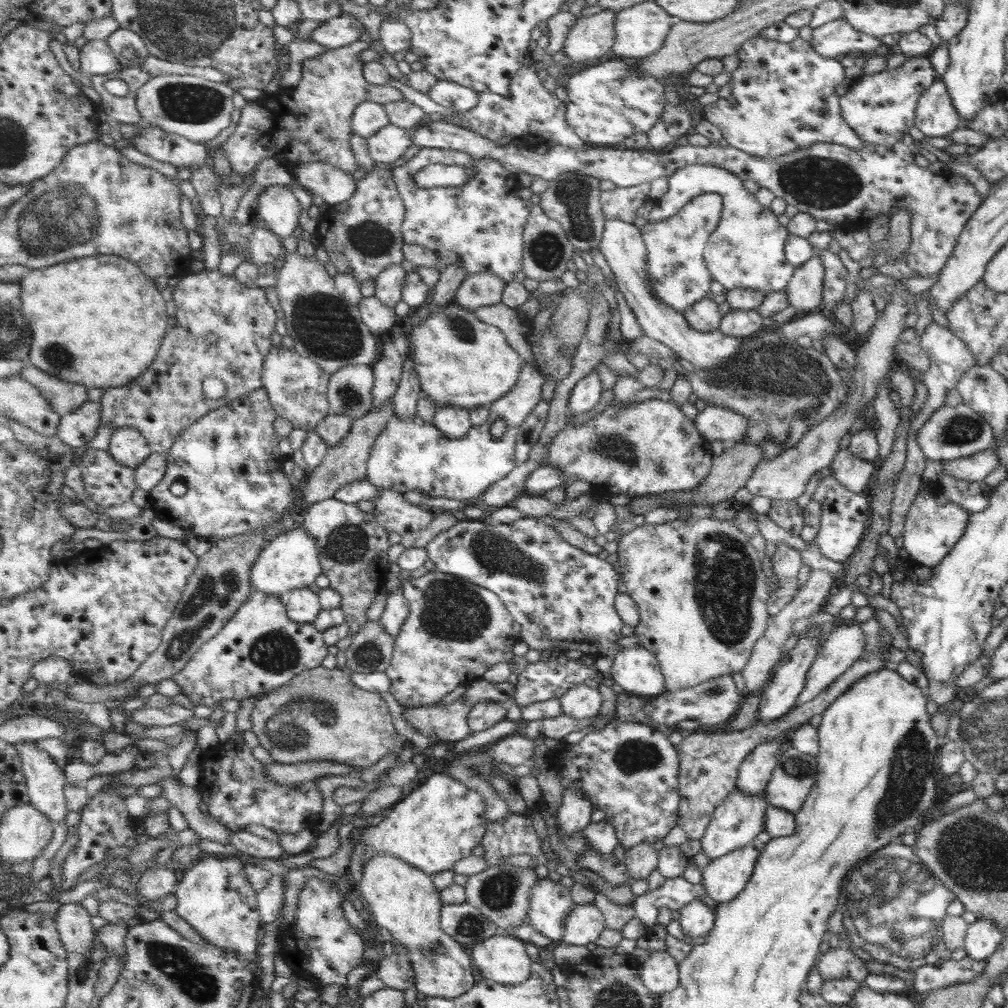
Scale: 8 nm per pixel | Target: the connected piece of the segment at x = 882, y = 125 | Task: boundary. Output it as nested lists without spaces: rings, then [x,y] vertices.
[[[909,57],[897,68],[885,68],[875,74],[852,78],[845,94],[838,96],[838,103],[843,121],[857,138],[868,144],[892,146],[914,126],[914,113],[919,95],[938,79],[928,59]]]

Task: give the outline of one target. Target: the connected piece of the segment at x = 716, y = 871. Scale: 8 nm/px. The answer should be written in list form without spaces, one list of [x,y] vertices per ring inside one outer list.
[[[749,844],[713,859],[701,868],[700,883],[708,897],[717,903],[737,897],[754,870],[758,854],[757,847]]]

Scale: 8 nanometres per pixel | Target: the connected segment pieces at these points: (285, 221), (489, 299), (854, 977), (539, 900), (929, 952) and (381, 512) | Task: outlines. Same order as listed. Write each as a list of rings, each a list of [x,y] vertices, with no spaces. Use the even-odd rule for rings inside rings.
[[[269,185],[259,195],[257,216],[283,240],[300,232],[301,204],[289,190],[289,185]]]
[[[492,272],[469,275],[458,288],[455,303],[475,310],[502,302],[506,282]]]
[[[830,948],[814,968],[822,981],[849,979],[858,984],[867,977],[863,962],[848,948]]]
[[[543,877],[533,887],[528,919],[535,930],[556,943],[566,934],[566,922],[576,904],[570,887]]]
[[[889,843],[859,859],[843,875],[835,908],[842,914],[842,925],[849,937],[851,949],[859,948],[880,963],[903,971],[913,971],[922,965],[936,965],[949,960],[951,954],[941,940],[940,924],[954,894],[940,880],[929,875],[928,868],[903,843]]]
[[[381,489],[378,500],[374,502],[372,513],[385,530],[405,537],[408,533],[420,532],[431,526],[436,512],[411,504],[405,494],[397,490]]]

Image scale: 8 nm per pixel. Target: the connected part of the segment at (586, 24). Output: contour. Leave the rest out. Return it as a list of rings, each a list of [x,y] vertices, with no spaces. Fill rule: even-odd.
[[[605,9],[603,12],[582,16],[569,31],[563,48],[566,57],[574,64],[587,63],[589,60],[612,56],[613,46],[617,40],[617,22],[619,11]]]

